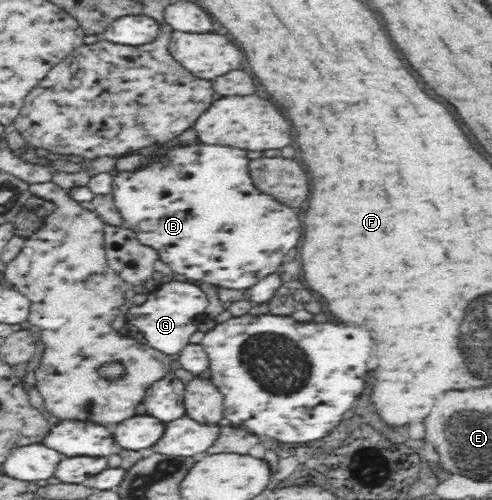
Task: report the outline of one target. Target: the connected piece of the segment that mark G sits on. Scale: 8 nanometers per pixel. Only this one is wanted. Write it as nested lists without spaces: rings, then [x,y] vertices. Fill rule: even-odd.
[[[171,281],[164,285],[154,285],[147,299],[139,306],[127,311],[128,323],[135,325],[144,335],[144,343],[152,349],[166,355],[180,353],[186,344],[190,344],[190,335],[198,331],[198,319],[206,315],[208,298],[200,287],[186,281]]]

